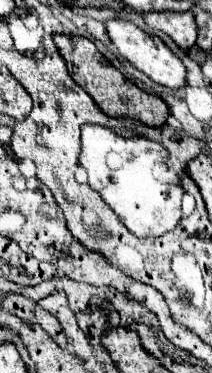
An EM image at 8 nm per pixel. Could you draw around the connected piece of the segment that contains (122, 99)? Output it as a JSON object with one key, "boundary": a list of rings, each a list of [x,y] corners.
{"boundary":[[[54,35],[54,43],[60,51],[60,55],[64,57],[66,65],[68,65],[68,73],[70,77],[84,87],[84,91],[96,101],[96,105],[108,115],[108,117],[116,117],[116,119],[134,119],[140,121],[148,127],[162,127],[170,115],[168,105],[156,97],[150,95],[142,89],[138,89],[132,81],[128,81],[112,63],[108,63],[104,59],[104,55],[94,47],[94,43],[86,37],[68,37],[68,35]]]}

